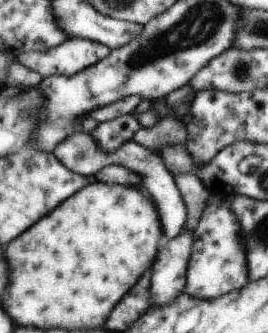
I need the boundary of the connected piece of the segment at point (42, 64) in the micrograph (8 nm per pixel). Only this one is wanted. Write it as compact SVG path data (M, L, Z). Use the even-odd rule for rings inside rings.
M71 37L48 52L26 51L17 56L20 64L44 77L76 74L110 54L111 48L90 39Z

